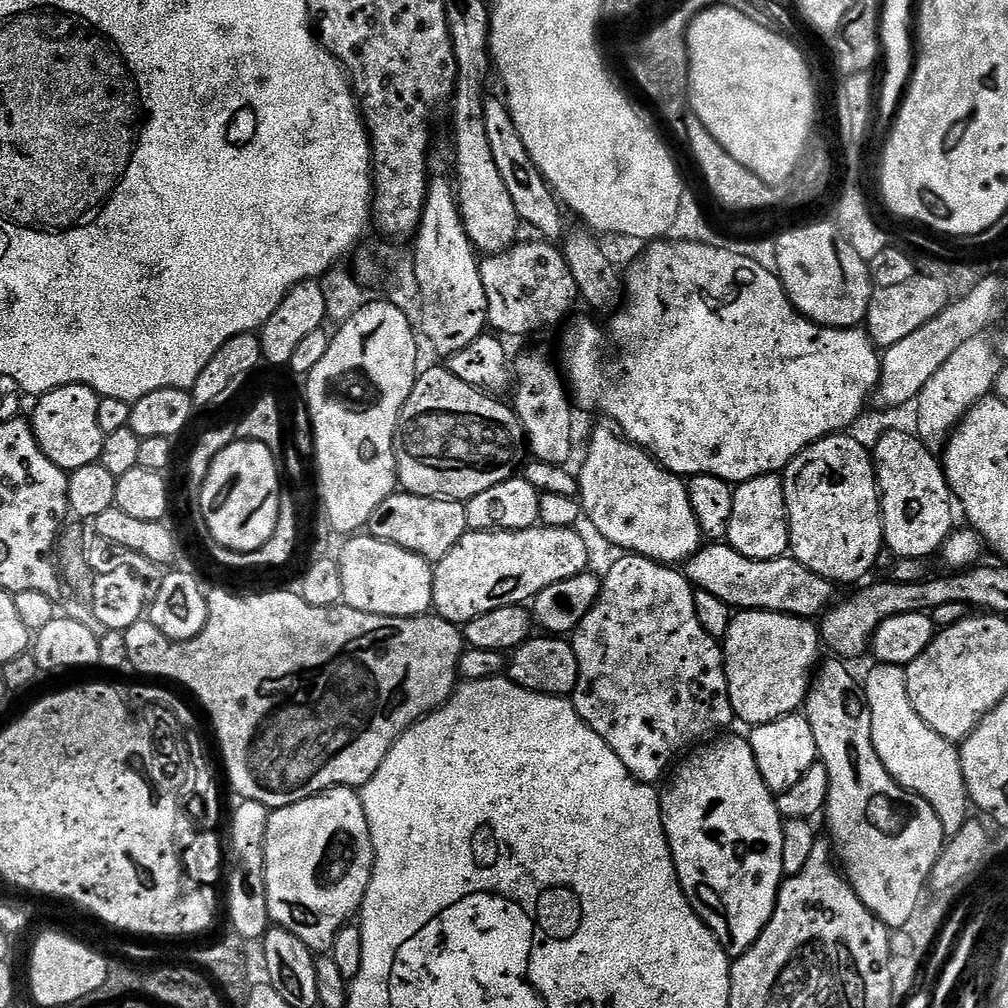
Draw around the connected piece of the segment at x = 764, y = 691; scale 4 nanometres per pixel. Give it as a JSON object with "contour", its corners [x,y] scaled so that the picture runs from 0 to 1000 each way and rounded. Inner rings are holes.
{"contour":[[[734,605],[727,610],[724,625],[718,630],[716,642],[722,688],[731,715],[739,714],[742,720],[763,718],[777,710],[793,707],[797,703],[804,682],[804,672],[814,654],[813,643],[815,644],[813,622],[805,614],[781,611],[778,607]]]}

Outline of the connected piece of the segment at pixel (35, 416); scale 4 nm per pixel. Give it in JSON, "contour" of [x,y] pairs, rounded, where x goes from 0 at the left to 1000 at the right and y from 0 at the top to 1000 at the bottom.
{"contour":[[[66,381],[45,389],[35,398],[36,406],[30,412],[32,431],[42,450],[54,458],[54,462],[69,469],[81,462],[98,457],[104,433],[97,424],[97,399],[100,394],[83,381]]]}

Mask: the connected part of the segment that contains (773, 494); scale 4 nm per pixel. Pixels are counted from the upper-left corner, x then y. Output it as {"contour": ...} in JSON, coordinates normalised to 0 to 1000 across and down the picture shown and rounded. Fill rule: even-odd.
{"contour":[[[773,471],[753,472],[728,484],[728,506],[720,533],[732,550],[749,556],[767,556],[783,547],[782,507],[778,497],[778,477]]]}

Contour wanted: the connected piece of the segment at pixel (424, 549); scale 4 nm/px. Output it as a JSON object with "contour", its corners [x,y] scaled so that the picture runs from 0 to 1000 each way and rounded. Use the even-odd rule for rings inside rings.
{"contour":[[[394,486],[367,510],[363,528],[379,538],[399,542],[399,546],[407,546],[407,550],[415,550],[420,556],[432,558],[442,554],[465,526],[461,497],[438,496],[435,492],[416,492]]]}

